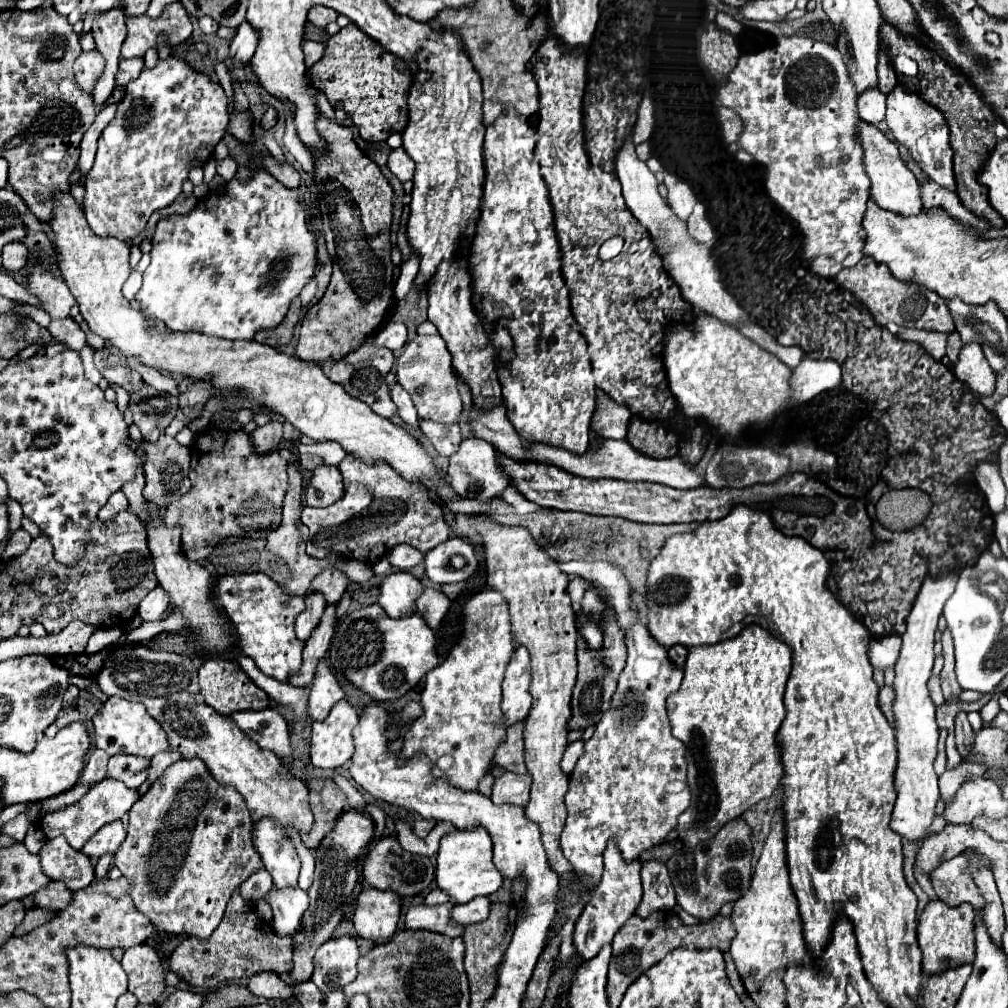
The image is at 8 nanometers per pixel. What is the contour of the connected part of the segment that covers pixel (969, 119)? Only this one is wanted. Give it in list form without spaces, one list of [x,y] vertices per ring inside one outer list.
[[[882,23],[880,29],[880,41],[882,45],[888,45],[892,55],[906,55],[910,59],[914,59],[918,63],[918,75],[916,77],[904,77],[898,73],[898,81],[902,85],[906,85],[910,91],[914,91],[916,95],[920,95],[924,101],[936,105],[944,115],[946,121],[950,125],[950,147],[954,149],[954,177],[956,177],[956,193],[960,197],[960,201],[964,205],[968,205],[968,209],[986,219],[992,227],[1004,227],[1006,221],[990,207],[988,203],[988,189],[984,185],[978,183],[978,173],[982,171],[988,155],[992,153],[994,145],[996,145],[996,135],[994,135],[994,113],[992,109],[988,109],[988,105],[980,99],[980,95],[972,89],[968,77],[958,75],[936,51],[920,45],[916,39],[912,37],[904,37],[900,35],[892,25]]]

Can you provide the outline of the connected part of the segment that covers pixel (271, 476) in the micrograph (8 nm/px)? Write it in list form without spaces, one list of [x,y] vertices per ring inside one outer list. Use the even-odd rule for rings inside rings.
[[[244,431],[200,433],[200,439],[192,447],[192,487],[180,497],[180,501],[176,501],[176,505],[168,505],[164,517],[168,527],[182,529],[182,553],[186,559],[200,563],[208,559],[212,549],[226,537],[244,537],[244,529],[240,529],[240,513],[244,513],[248,501],[264,501],[264,517],[268,517],[264,533],[270,535],[278,529],[282,519],[282,499],[288,489],[286,467],[288,465],[278,451],[256,455],[250,437]],[[256,485],[260,485],[260,493],[256,493]]]

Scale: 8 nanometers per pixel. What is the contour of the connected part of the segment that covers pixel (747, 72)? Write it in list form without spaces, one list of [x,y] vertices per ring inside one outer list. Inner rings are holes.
[[[780,37],[772,47],[758,53],[740,55],[736,67],[726,75],[718,91],[720,105],[734,109],[744,121],[740,147],[766,165],[766,191],[800,227],[802,259],[820,255],[834,257],[842,267],[856,265],[864,253],[866,231],[862,219],[870,199],[870,179],[864,167],[864,149],[858,141],[858,109],[856,87],[848,75],[848,67],[836,47],[808,37]]]

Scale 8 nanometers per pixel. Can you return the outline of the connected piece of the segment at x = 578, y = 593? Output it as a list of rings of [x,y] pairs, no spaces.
[[[574,577],[574,579],[568,583],[568,595],[570,595],[570,599],[572,599],[572,609],[574,609],[574,613],[582,613],[580,601],[582,601],[584,593],[586,593],[588,589],[592,589],[592,587],[594,587],[594,585],[592,585],[590,581],[582,579],[582,577]]]

